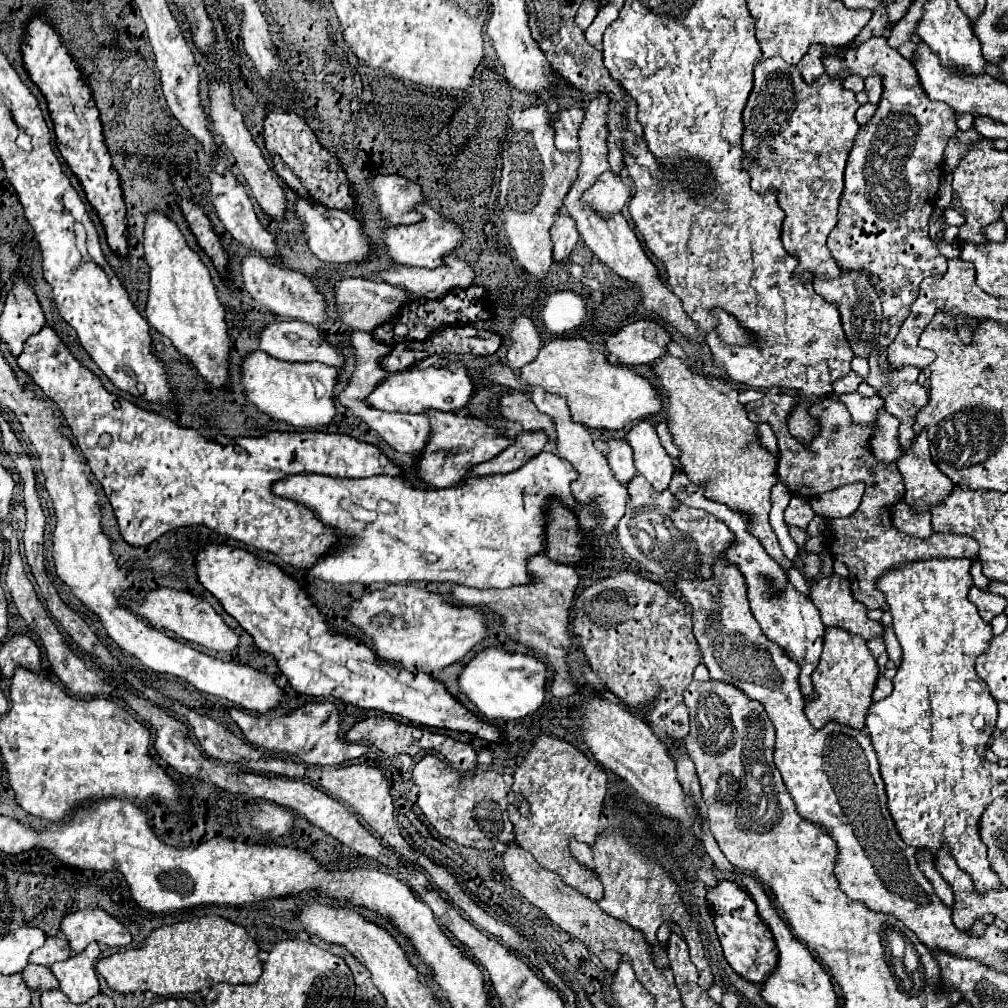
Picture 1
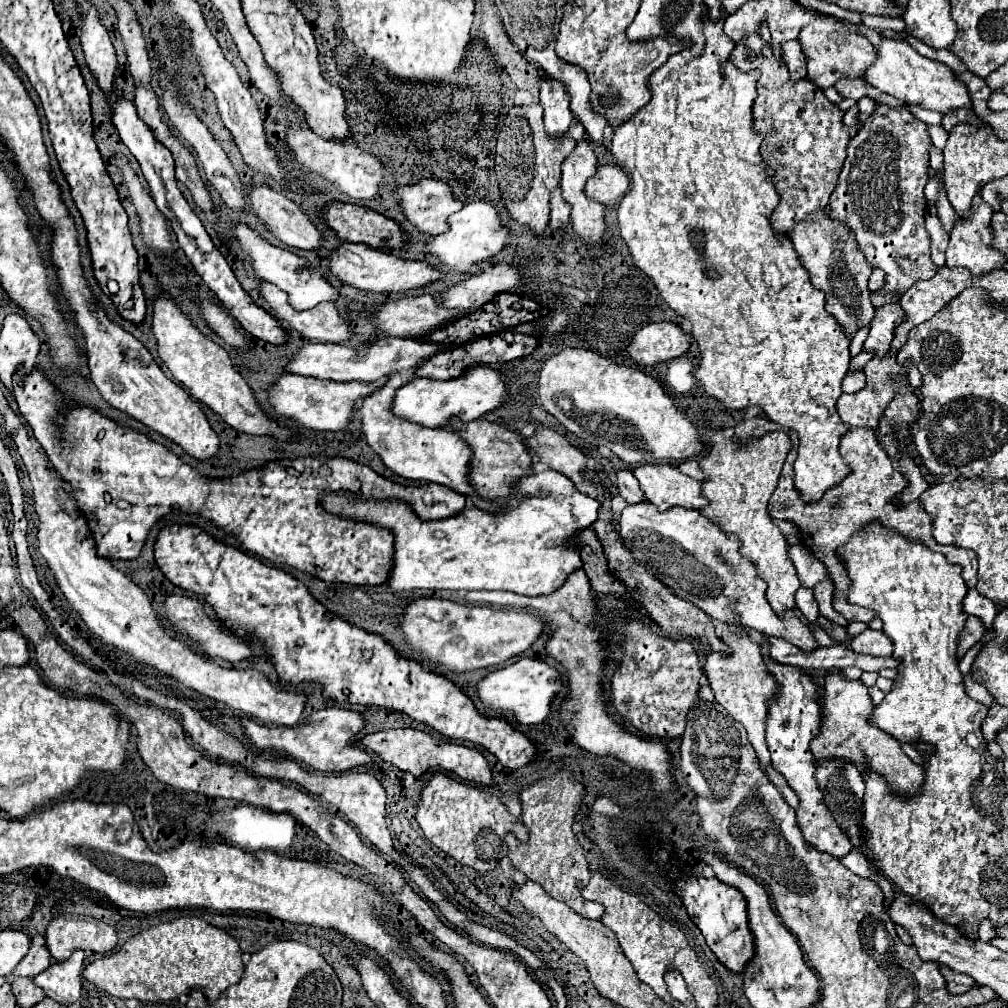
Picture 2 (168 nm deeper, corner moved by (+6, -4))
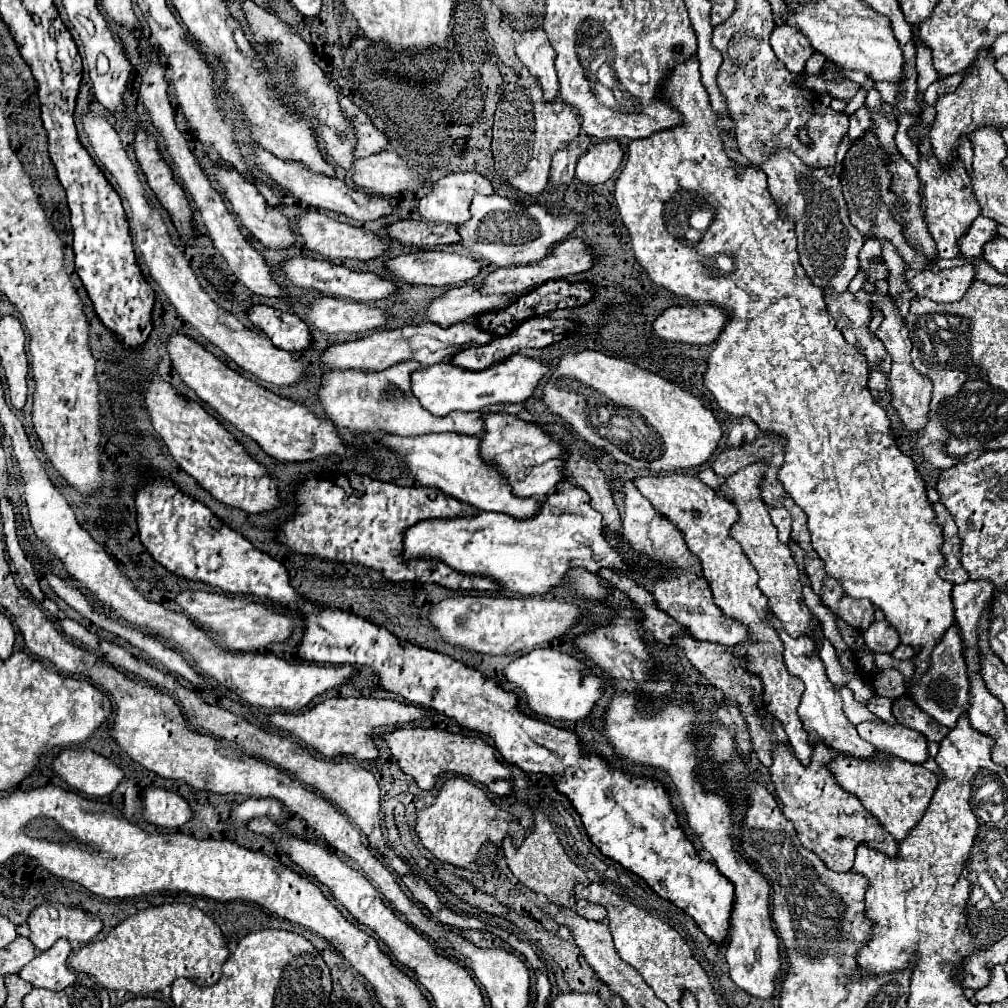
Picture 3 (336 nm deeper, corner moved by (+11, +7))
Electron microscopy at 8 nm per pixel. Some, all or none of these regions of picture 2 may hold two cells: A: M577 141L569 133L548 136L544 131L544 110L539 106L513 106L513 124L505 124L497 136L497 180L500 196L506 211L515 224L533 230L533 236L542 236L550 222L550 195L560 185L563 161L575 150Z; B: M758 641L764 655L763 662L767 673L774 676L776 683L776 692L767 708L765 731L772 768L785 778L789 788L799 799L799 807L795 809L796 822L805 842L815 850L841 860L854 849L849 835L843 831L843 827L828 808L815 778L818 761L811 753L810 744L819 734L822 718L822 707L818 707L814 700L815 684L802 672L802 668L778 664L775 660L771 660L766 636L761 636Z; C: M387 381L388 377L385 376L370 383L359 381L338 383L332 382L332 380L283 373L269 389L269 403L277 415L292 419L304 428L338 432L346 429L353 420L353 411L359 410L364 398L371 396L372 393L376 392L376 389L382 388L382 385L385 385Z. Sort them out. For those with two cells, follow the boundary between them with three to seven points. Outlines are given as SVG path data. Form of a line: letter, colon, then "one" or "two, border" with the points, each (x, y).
A: one
B: one
C: one

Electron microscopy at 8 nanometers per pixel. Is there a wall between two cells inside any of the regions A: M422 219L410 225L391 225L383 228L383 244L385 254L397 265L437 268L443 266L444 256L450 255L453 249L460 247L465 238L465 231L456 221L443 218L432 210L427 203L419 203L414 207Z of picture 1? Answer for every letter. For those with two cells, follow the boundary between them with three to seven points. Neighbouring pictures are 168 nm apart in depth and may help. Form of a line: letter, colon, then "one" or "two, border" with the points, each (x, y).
A: one

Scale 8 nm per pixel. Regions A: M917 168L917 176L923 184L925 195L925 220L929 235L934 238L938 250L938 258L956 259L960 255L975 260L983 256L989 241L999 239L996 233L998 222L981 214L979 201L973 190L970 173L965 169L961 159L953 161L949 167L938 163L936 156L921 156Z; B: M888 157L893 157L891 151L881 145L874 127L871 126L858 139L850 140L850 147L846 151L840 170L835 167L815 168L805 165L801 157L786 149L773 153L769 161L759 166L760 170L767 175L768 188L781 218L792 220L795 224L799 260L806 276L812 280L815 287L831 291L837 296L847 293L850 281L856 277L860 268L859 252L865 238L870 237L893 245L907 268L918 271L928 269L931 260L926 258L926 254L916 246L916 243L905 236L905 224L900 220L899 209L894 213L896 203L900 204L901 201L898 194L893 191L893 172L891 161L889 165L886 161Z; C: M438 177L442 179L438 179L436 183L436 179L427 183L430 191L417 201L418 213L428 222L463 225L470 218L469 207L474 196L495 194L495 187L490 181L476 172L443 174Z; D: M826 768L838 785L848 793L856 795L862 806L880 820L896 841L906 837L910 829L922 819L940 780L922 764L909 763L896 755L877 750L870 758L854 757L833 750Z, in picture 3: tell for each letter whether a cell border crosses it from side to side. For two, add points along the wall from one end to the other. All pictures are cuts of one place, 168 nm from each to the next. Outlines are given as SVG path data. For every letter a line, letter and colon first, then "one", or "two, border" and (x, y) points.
A: two, border (981, 214), (972, 221), (961, 238), (961, 254)
B: two, border (838, 170), (838, 179), (848, 211), (848, 220), (864, 238)
C: one
D: one

